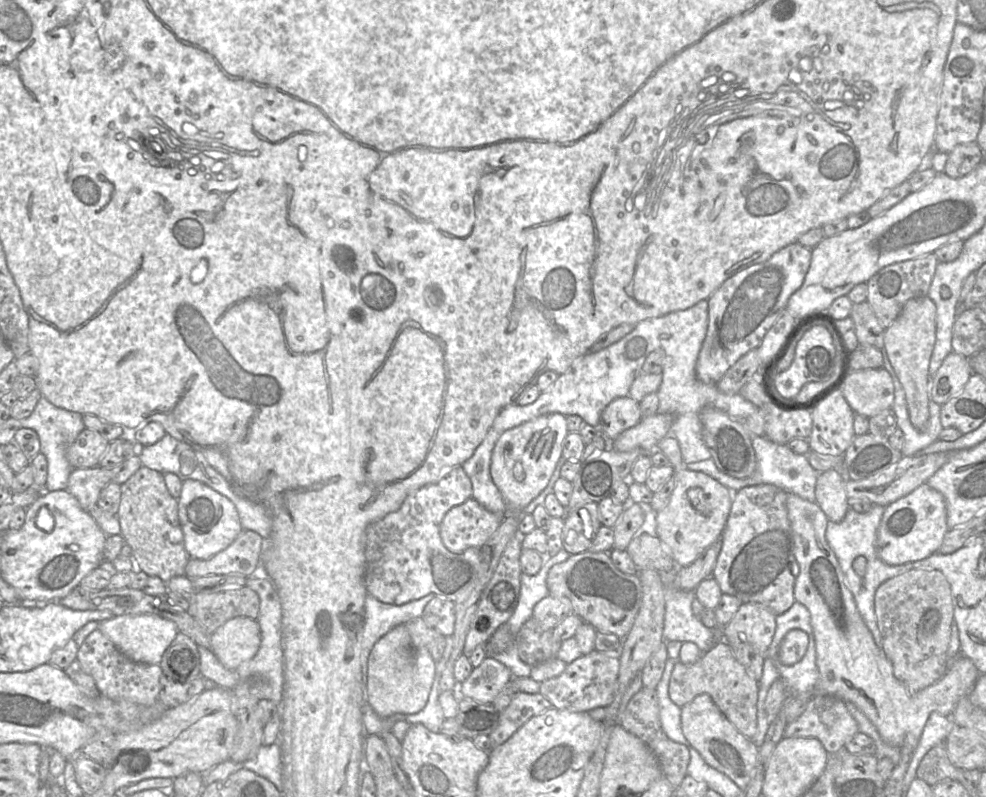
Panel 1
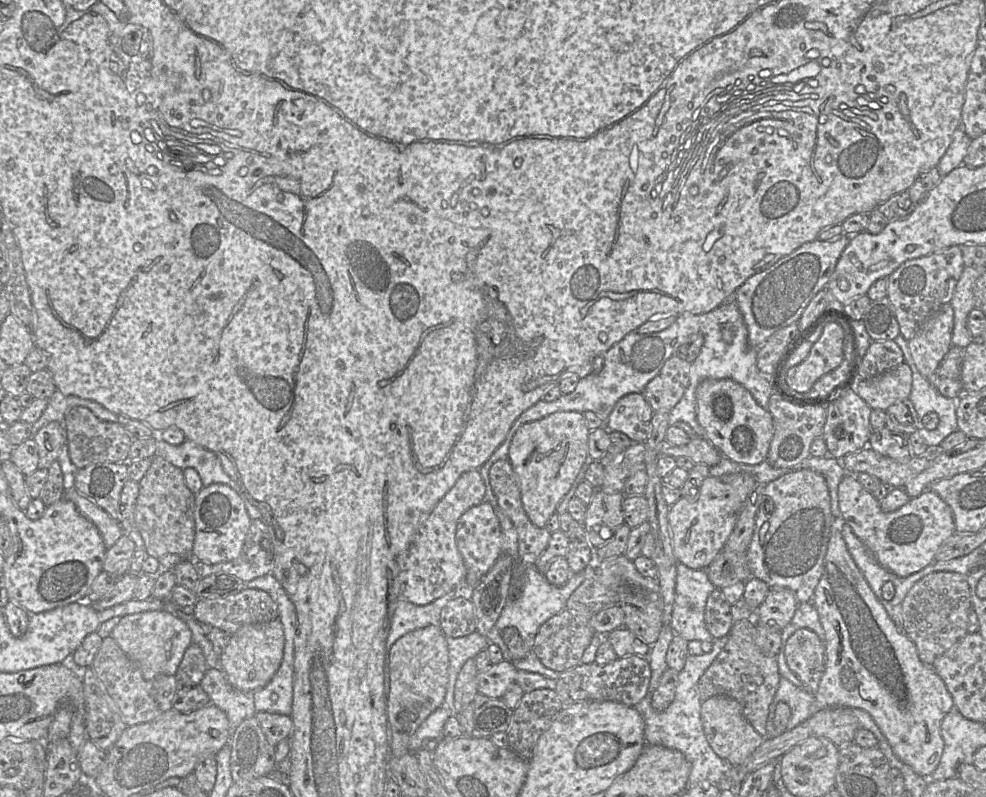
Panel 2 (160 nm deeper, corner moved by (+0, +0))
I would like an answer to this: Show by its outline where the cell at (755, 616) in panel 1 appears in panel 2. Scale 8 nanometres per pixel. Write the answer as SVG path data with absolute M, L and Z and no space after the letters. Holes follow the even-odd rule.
M770 588L765 599L755 610L756 626L782 632L791 621L799 604L791 590Z

